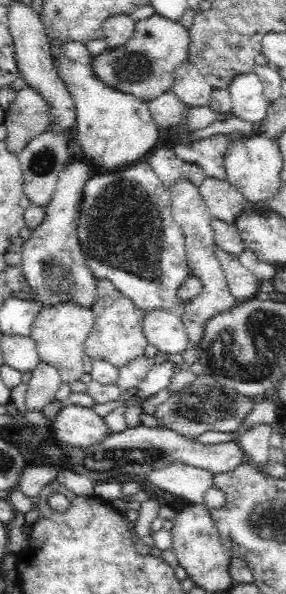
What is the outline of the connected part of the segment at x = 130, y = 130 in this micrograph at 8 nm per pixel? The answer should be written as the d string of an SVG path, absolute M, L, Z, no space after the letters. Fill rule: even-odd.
M70 40L58 50L59 67L62 79L68 88L74 109L76 110L76 139L85 156L92 159L100 169L116 169L136 164L138 159L146 157L158 143L159 127L152 119L147 102L135 95L116 91L104 86L91 72L91 60L94 56L86 44Z

